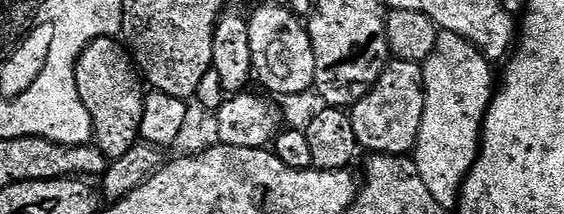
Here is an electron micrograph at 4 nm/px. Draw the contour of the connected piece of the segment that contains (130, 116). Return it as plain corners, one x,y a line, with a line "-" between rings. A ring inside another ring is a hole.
113,36
96,38
76,62
75,85
90,113
94,145
109,161
128,153
139,138
146,94
143,78
129,50

